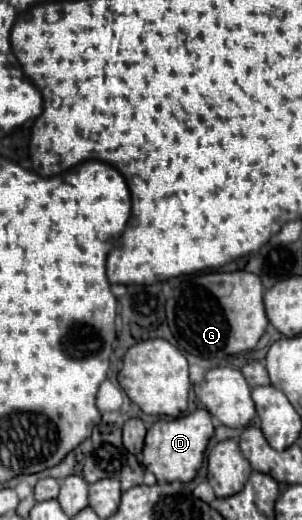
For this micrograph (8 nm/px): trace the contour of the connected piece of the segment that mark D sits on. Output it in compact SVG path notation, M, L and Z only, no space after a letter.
M196 409L194 413L178 417L174 421L156 421L146 435L146 445L142 451L144 467L152 471L158 481L188 483L196 477L198 469L202 467L204 451L212 435L214 435L212 415L206 409Z

